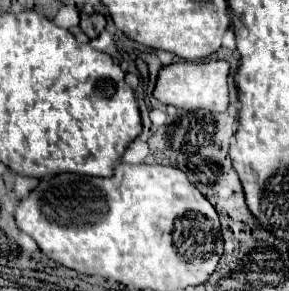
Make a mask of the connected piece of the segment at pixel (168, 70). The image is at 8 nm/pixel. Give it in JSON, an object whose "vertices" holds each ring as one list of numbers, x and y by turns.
{"vertices":[[209,60,209,62,175,62,163,66,157,78,157,86,153,96,161,104,173,104,185,110,209,110,209,112,225,112,229,106,229,90,227,90,229,62,225,60]]}

